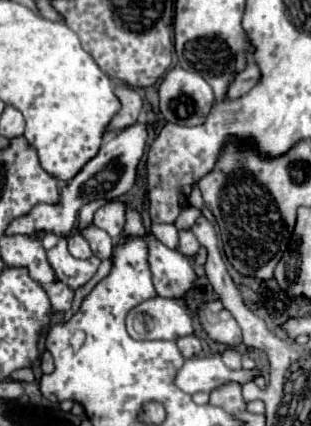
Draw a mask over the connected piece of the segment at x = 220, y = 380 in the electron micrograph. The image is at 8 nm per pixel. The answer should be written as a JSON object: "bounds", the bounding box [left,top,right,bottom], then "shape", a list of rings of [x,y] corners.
{"bounds":[175,355,261,395],"shape":[[[211,355],[211,357],[193,357],[187,359],[185,365],[181,367],[181,371],[175,377],[175,383],[179,389],[183,389],[185,393],[193,395],[197,391],[205,391],[211,393],[215,387],[221,387],[223,383],[239,383],[245,385],[247,381],[253,381],[257,375],[261,375],[259,369],[229,369],[219,355]]]}

